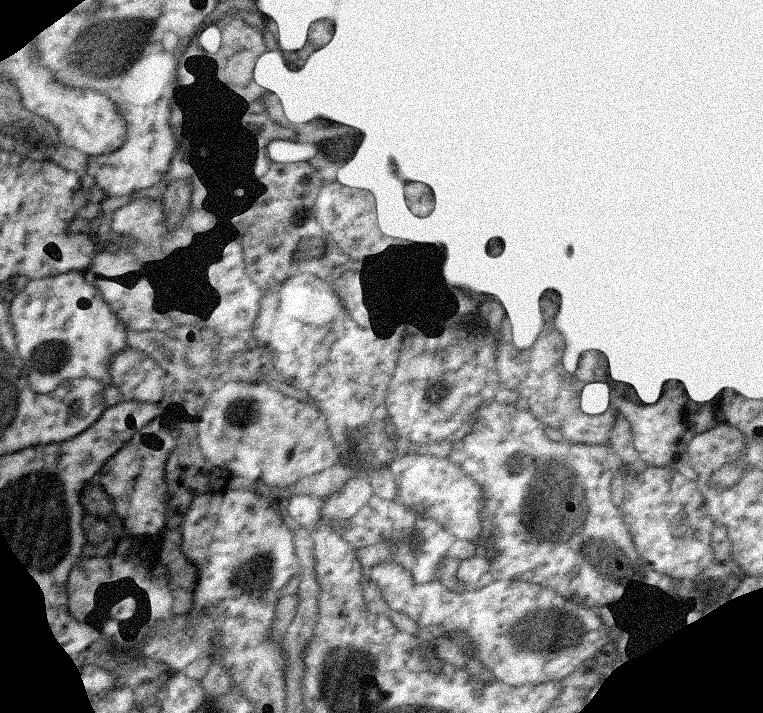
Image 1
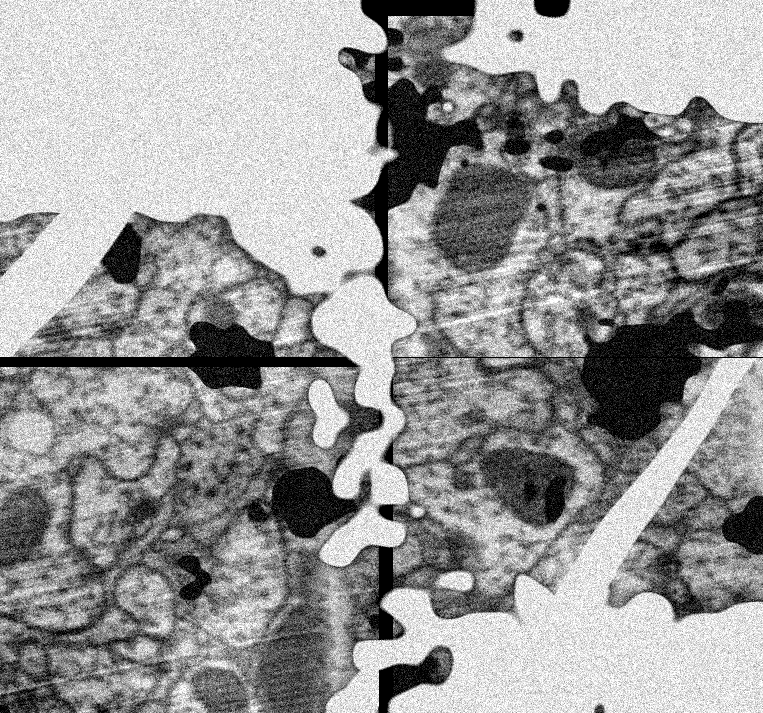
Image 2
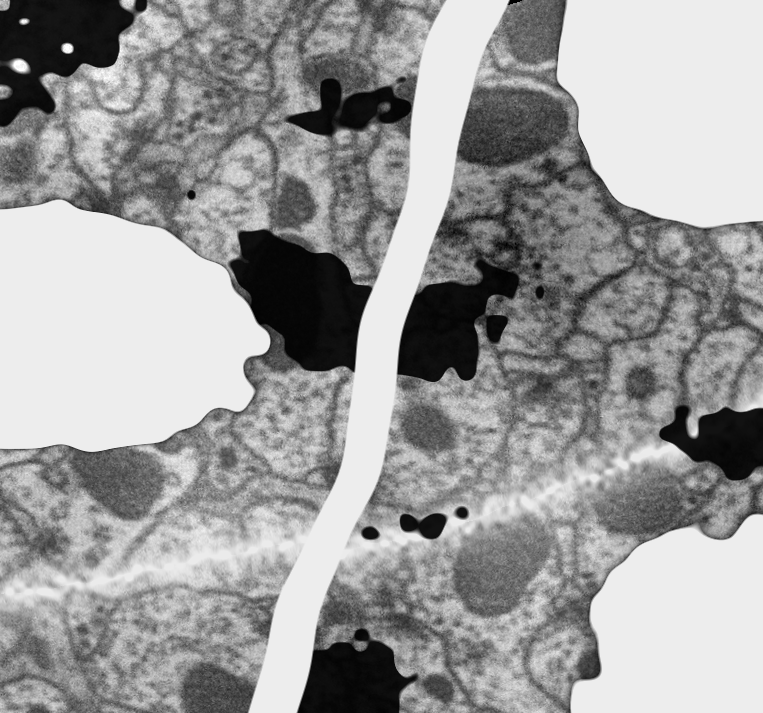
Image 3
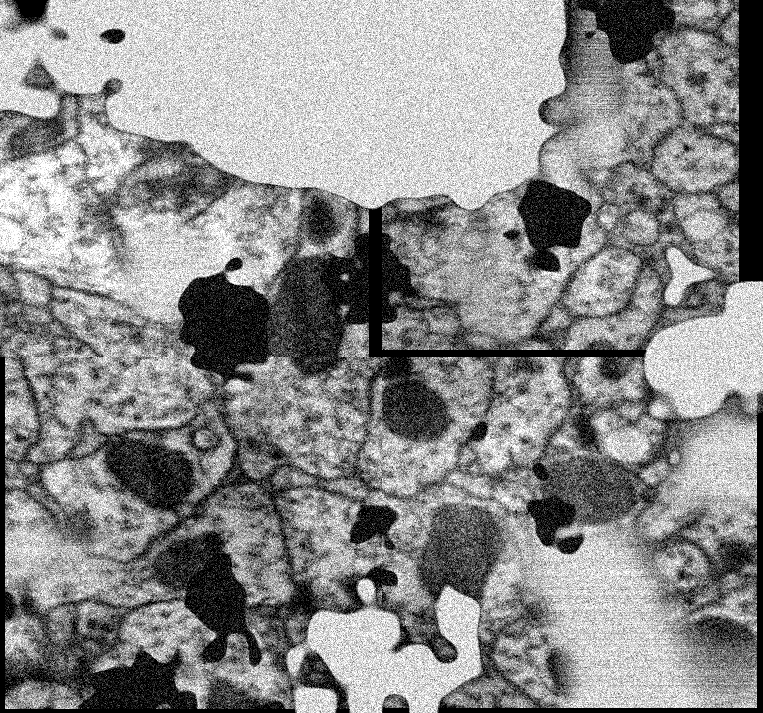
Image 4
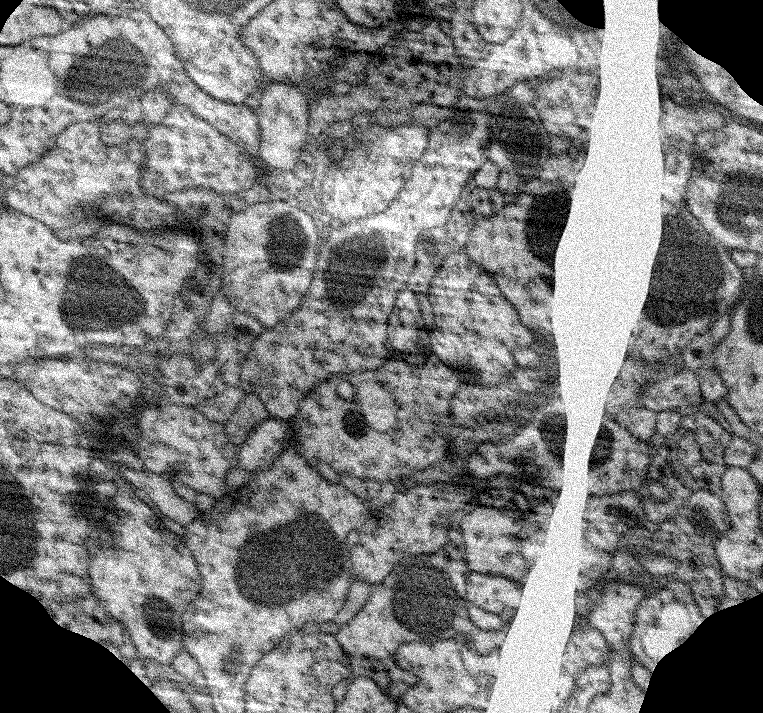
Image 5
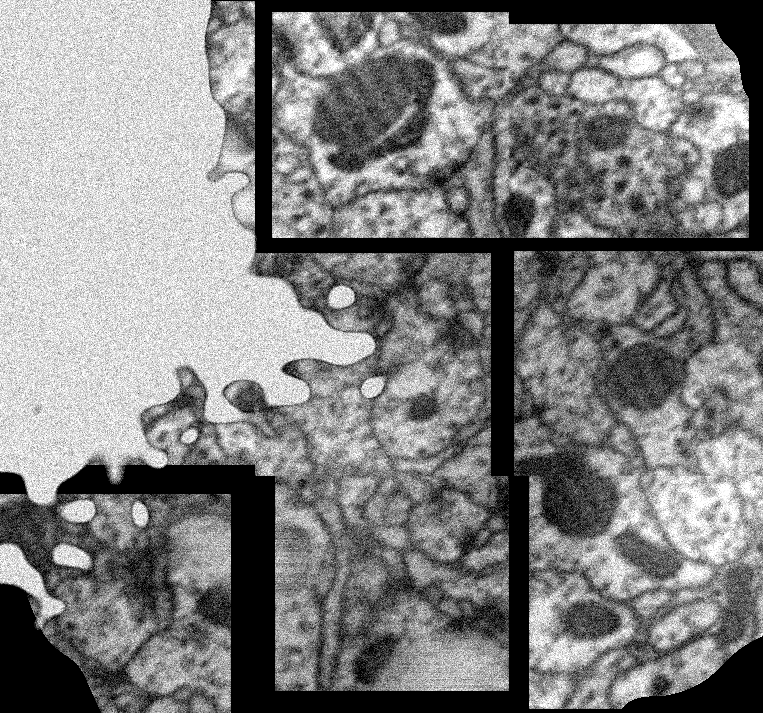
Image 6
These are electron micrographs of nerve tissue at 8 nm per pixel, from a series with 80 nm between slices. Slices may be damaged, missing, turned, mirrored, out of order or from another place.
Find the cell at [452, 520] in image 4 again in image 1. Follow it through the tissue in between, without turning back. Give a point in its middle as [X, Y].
[550, 518]

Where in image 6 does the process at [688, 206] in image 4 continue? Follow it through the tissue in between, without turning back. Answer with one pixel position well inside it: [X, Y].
[656, 106]

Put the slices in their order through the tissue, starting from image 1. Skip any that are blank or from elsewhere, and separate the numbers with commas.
1, 6, 5, 2, 3, 4

